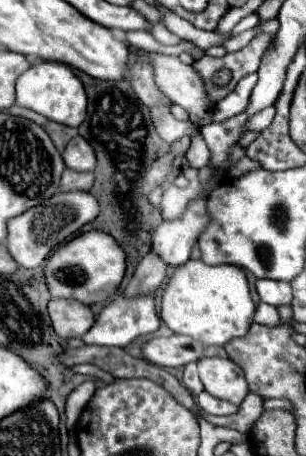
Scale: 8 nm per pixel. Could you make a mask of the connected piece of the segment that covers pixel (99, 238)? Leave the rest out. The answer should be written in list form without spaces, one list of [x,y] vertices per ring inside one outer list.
[[[101,231],[81,233],[53,251],[45,265],[45,279],[51,297],[77,299],[85,305],[107,301],[119,287],[125,275],[125,253],[115,239]]]

